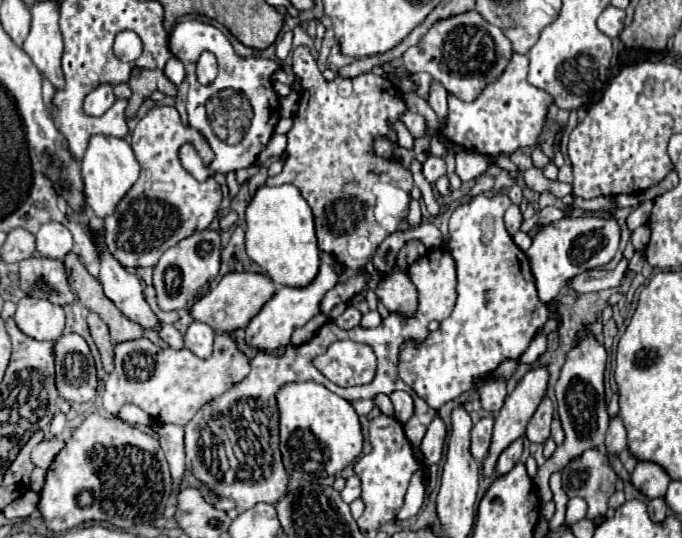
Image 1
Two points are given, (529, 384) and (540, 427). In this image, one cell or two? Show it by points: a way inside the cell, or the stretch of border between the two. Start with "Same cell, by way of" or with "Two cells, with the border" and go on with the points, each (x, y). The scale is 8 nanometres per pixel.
Two cells, with the border (524, 438), (528, 422), (532, 419), (532, 416), (534, 416), (534, 412), (536, 412), (536, 410), (538, 409), (540, 402), (546, 397)

